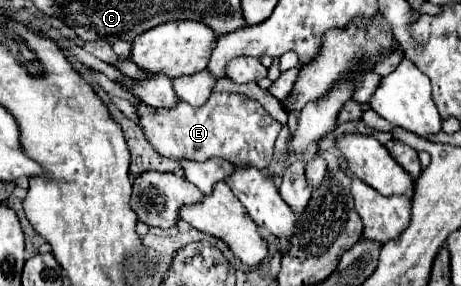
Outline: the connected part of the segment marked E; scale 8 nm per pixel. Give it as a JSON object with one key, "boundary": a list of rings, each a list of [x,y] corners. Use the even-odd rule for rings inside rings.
{"boundary":[[[213,93],[205,105],[201,107],[191,107],[185,101],[179,101],[171,109],[151,109],[149,105],[139,105],[137,107],[141,127],[149,139],[149,143],[155,147],[157,153],[169,159],[191,159],[191,161],[207,161],[211,157],[235,161],[237,167],[255,167],[263,171],[271,157],[273,157],[273,143],[277,139],[277,133],[281,131],[281,123],[275,121],[259,101],[249,99],[239,93]]]}

